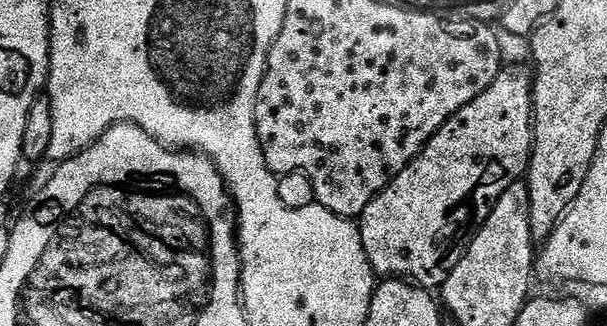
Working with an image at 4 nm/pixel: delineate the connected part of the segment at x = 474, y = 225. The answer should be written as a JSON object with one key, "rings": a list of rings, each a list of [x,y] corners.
{"rings":[[[510,64],[503,65],[502,71],[496,76],[496,80],[492,80],[492,84],[488,84],[488,88],[484,92],[480,92],[480,96],[476,96],[476,100],[464,104],[464,108],[460,108],[460,112],[453,114],[453,116],[434,133],[432,140],[426,142],[425,148],[406,165],[404,172],[397,174],[394,179],[370,201],[368,208],[364,208],[358,231],[362,237],[362,243],[364,244],[364,252],[368,256],[370,267],[374,270],[375,275],[381,276],[383,279],[400,278],[409,280],[423,288],[442,287],[448,280],[452,268],[456,268],[456,264],[460,264],[466,247],[469,246],[470,241],[474,239],[476,231],[484,224],[484,220],[488,220],[488,216],[492,212],[496,200],[513,182],[519,181],[519,179],[525,175],[530,165],[530,152],[533,149],[534,80],[531,71],[527,69],[527,67],[525,70],[522,66],[510,66]]]}

